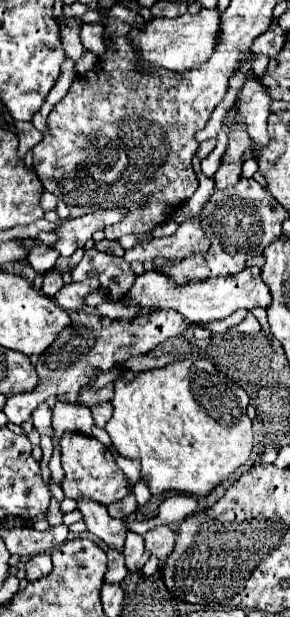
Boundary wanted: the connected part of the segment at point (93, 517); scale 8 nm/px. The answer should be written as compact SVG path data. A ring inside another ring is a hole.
M80 496L76 500L76 504L78 504L78 510L82 514L82 520L88 526L88 532L92 532L100 540L104 540L110 548L122 550L122 544L124 544L124 538L126 538L124 522L122 520L114 520L108 514L108 510L106 510L104 504L94 502L90 498Z

